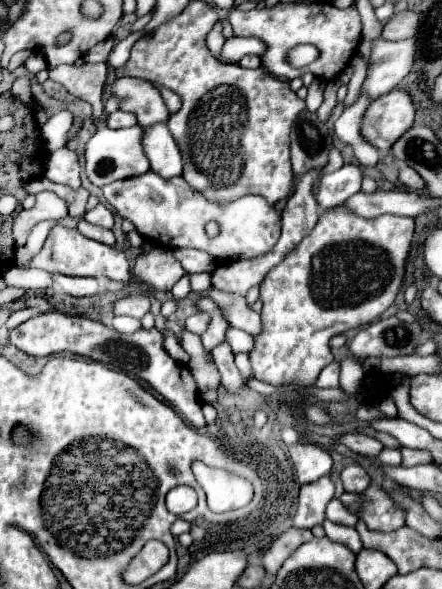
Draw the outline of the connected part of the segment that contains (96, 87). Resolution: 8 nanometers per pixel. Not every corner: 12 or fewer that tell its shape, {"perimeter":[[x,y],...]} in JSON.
{"perimeter":[[107,64],[49,70],[49,78],[93,106],[93,122],[103,116]]}

